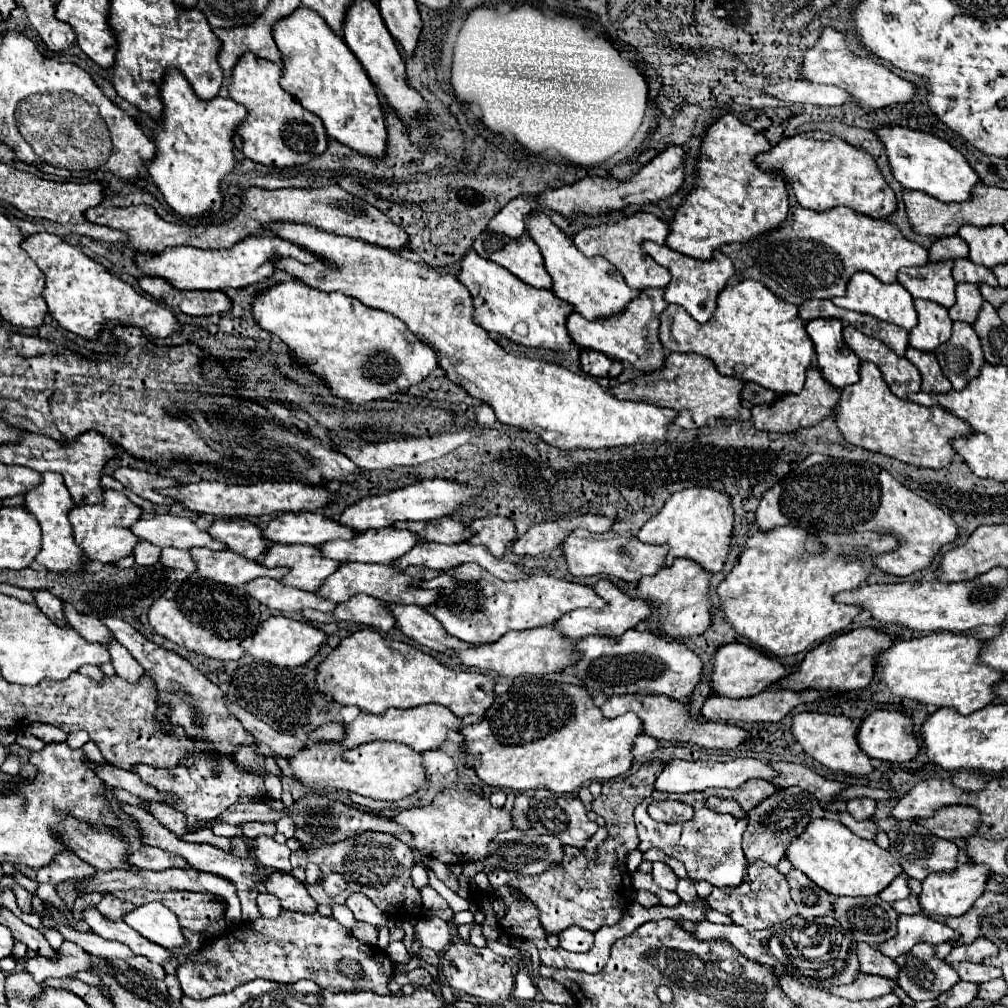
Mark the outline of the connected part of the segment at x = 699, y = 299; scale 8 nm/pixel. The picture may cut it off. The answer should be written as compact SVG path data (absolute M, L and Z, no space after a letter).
M644 242L642 246L644 246L644 250L646 250L660 266L668 268L670 274L672 274L670 284L664 288L664 300L666 300L668 304L678 304L678 306L682 306L694 320L698 320L698 322L702 322L702 324L708 322L708 320L712 318L714 310L716 310L716 298L718 298L718 294L722 292L722 288L726 286L726 282L728 282L728 280L732 278L732 274L734 274L734 264L732 264L732 260L730 260L724 252L720 252L720 250L714 252L714 258L712 258L710 262L704 262L704 260L694 260L694 258L690 258L690 256L686 256L686 254L680 254L680 252L672 250L672 248L668 248L668 246L658 246L658 244L654 244L654 242Z

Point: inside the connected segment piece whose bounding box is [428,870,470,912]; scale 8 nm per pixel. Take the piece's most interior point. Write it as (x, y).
(457, 904)

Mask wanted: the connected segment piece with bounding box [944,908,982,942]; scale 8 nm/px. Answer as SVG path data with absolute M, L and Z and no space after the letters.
M970 908L966 914L958 918L946 918L944 922L962 934L962 942L972 942L976 936L980 936L982 916L976 912L976 908Z

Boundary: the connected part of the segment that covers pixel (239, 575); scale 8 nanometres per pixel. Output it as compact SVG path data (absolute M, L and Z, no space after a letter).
M192 548L190 554L196 562L196 572L202 578L210 578L214 582L228 586L240 586L260 576L282 578L282 574L288 572L286 568L264 568L262 564L246 560L234 554L232 550L212 552L208 548Z

